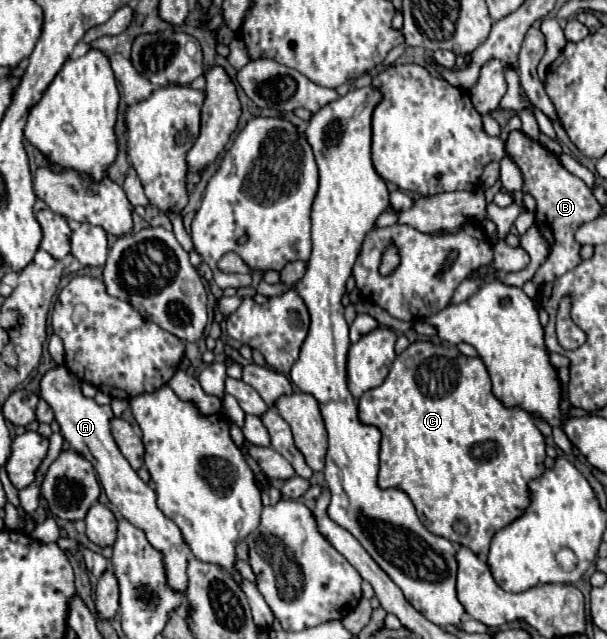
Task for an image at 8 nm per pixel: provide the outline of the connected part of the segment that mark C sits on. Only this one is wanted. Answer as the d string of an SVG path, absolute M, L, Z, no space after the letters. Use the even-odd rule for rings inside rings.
M422 340L420 342L412 342L400 356L396 356L396 360L394 360L394 364L390 368L390 374L382 382L382 386L372 388L366 394L362 394L362 398L358 400L358 410L360 410L360 420L364 424L372 424L372 426L376 426L382 432L378 486L380 488L400 488L400 490L404 490L410 496L412 504L416 506L416 512L418 512L422 524L432 534L448 538L452 544L460 544L460 546L470 548L480 560L486 560L492 536L526 512L526 508L530 506L528 482L538 478L538 476L542 476L544 470L546 470L546 466L544 466L546 444L544 444L544 436L536 428L534 418L528 412L524 412L522 408L506 408L506 406L502 406L502 402L492 394L490 376L486 372L484 362L480 358L464 356L456 346L432 344L432 342L422 342Z

